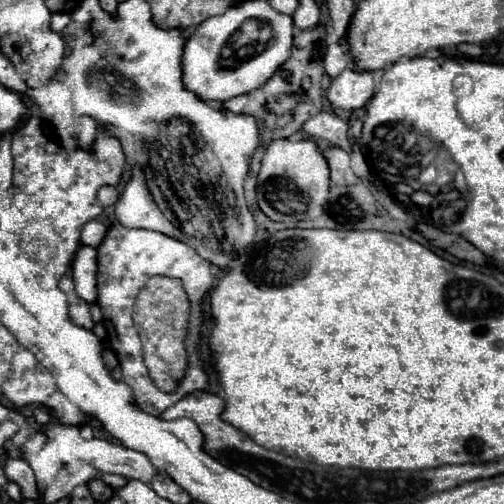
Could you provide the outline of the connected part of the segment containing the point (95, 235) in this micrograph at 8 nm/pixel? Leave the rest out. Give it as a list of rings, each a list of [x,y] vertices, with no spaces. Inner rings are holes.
[[[90,220],[82,226],[82,244],[90,244],[98,248],[106,238],[106,232],[108,232],[108,226],[102,220]]]

